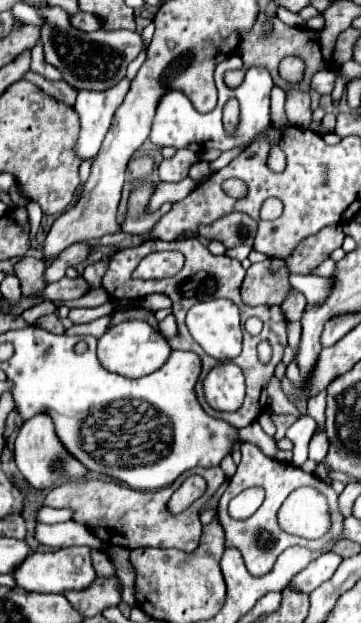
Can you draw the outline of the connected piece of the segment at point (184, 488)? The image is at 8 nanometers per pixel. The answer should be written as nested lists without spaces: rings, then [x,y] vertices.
[[[186,478],[184,480],[184,484],[172,494],[172,498],[170,498],[170,502],[168,502],[168,510],[172,512],[172,514],[178,514],[178,512],[182,512],[184,508],[188,508],[196,498],[200,498],[202,494],[204,494],[204,490],[206,490],[206,482],[204,482],[204,478]]]

